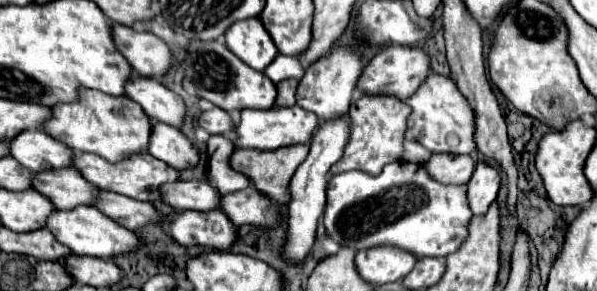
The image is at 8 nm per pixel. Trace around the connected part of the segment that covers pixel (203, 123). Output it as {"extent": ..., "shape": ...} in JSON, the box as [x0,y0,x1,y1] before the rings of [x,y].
{"extent":[200,107,234,135],"shape":[[[214,107],[210,111],[204,111],[200,115],[200,127],[204,127],[210,135],[228,135],[234,131],[234,121],[230,117],[230,113]]]}

